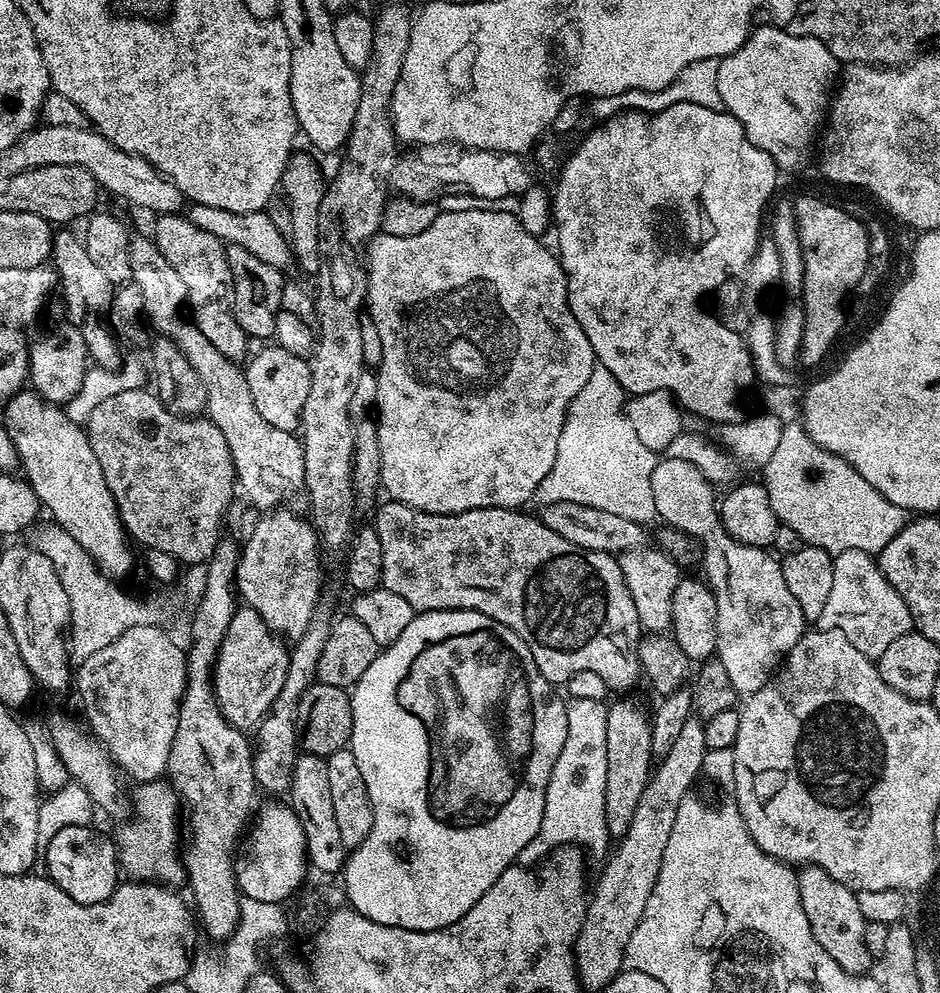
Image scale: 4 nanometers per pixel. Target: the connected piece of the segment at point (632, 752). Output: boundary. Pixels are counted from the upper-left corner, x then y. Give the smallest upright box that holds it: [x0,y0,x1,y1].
[606,698,654,838]

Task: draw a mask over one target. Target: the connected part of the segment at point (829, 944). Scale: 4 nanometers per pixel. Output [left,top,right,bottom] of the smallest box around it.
[794,864,874,974]

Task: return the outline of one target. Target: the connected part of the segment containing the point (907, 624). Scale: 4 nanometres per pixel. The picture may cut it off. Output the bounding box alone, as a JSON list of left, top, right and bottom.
[819,550,913,658]

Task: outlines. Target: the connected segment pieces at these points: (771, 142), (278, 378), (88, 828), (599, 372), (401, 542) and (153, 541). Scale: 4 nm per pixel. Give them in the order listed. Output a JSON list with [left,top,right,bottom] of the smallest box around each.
[[717,27,838,172],[243,346,310,433],[42,824,122,904],[534,367,658,524],[374,498,642,694],[86,387,237,565]]

